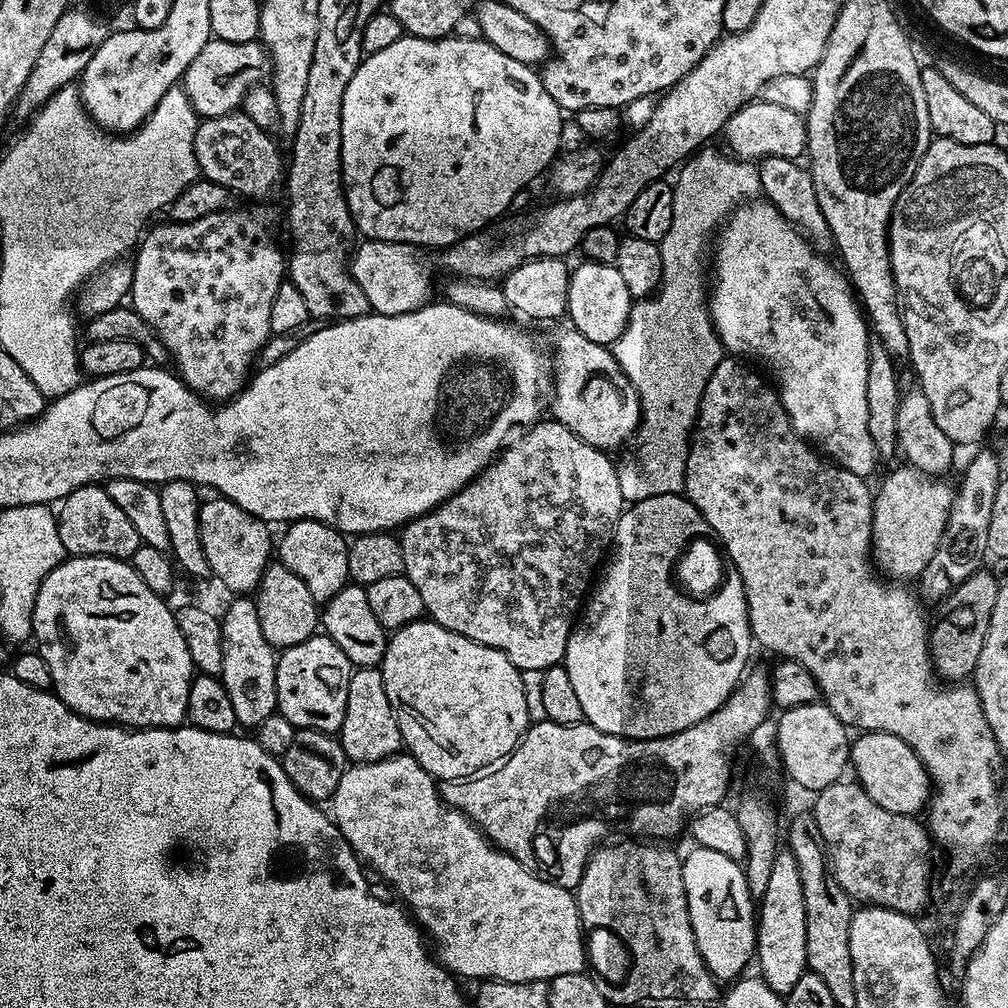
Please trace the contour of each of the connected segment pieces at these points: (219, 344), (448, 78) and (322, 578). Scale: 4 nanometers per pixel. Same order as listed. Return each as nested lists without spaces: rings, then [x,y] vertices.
[[[225,210],[215,212],[206,218],[198,218],[194,222],[186,222],[178,224],[175,222],[167,222],[168,224],[160,224],[156,229],[149,231],[147,235],[141,239],[138,247],[135,249],[134,263],[132,264],[132,290],[130,293],[131,307],[147,324],[152,327],[156,337],[164,344],[167,355],[172,356],[175,371],[187,388],[191,388],[193,392],[198,393],[209,402],[227,402],[236,396],[244,388],[250,379],[250,373],[253,371],[252,360],[259,357],[262,346],[272,335],[270,330],[270,305],[274,303],[274,294],[278,294],[278,286],[285,283],[286,280],[286,256],[276,249],[274,241],[268,237],[268,232],[264,229],[264,224],[260,220],[255,220],[248,212],[232,212],[233,210]]]
[[[403,34],[390,46],[367,53],[360,61],[354,78],[350,78],[350,86],[346,86],[346,98],[342,98],[340,173],[344,176],[344,197],[357,233],[369,240],[411,246],[421,244],[424,248],[441,250],[456,245],[464,237],[483,233],[483,228],[491,220],[498,219],[531,180],[538,179],[543,172],[545,175],[551,169],[562,148],[560,135],[565,123],[562,109],[556,105],[554,98],[550,98],[550,94],[546,94],[546,86],[540,80],[539,71],[522,62],[514,62],[514,58],[506,58],[506,54],[502,54],[502,50],[498,50],[489,40],[471,40],[455,34],[427,40]]]
[[[293,520],[287,525],[284,537],[278,540],[279,563],[284,564],[306,586],[310,589],[310,594],[318,602],[327,602],[342,590],[348,579],[348,545],[345,533],[339,532],[328,524],[323,524],[320,520]]]

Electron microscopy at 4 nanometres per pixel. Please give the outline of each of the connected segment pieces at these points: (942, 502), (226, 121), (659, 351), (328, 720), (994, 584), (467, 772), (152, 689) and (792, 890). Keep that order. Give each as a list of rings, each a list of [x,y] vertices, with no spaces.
[[[911,466],[903,467],[904,468],[894,469],[893,472],[881,482],[880,489],[878,487],[875,489],[874,499],[872,501],[872,551],[870,556],[874,561],[875,567],[879,569],[881,573],[889,572],[889,574],[892,575],[889,577],[891,577],[893,581],[912,582],[919,577],[922,570],[926,570],[926,565],[930,562],[930,558],[934,558],[934,550],[938,550],[938,542],[942,538],[942,534],[946,530],[948,519],[950,518],[950,506],[952,505],[954,488],[951,483],[949,485],[947,484],[947,479],[928,476],[925,472],[919,472],[917,468]]]
[[[243,110],[227,112],[221,116],[209,116],[196,125],[194,154],[196,167],[203,179],[221,184],[229,193],[250,196],[260,200],[276,187],[281,187],[286,176],[286,160],[280,157],[269,133],[258,126]]]
[[[712,146],[705,147],[693,153],[679,167],[678,178],[673,183],[674,207],[670,230],[658,244],[663,266],[659,288],[647,299],[637,299],[633,303],[626,330],[610,348],[626,378],[637,391],[643,416],[638,431],[640,445],[636,448],[636,464],[621,463],[618,468],[622,498],[628,504],[636,504],[658,494],[679,493],[683,489],[688,446],[694,431],[696,412],[700,409],[700,399],[706,390],[706,382],[710,382],[714,370],[726,356],[726,349],[716,335],[712,313],[706,303],[704,248],[708,234],[728,218],[732,209],[759,195],[761,178],[759,167],[753,161],[721,152],[712,149]]]
[[[317,634],[279,653],[276,662],[276,706],[295,729],[339,733],[346,718],[346,698],[354,666],[327,634]]]
[[[981,570],[970,574],[966,582],[962,582],[951,594],[939,601],[940,613],[936,616],[937,624],[933,623],[928,633],[928,653],[932,656],[932,666],[941,681],[962,682],[975,673],[978,654],[982,654],[982,646],[986,642],[990,614],[994,614],[994,602],[1000,593],[1000,586],[999,579],[995,580],[987,570]]]
[[[421,618],[410,622],[406,626],[395,629],[388,636],[388,645],[384,651],[384,657],[380,659],[378,667],[382,674],[382,682],[386,686],[386,698],[390,698],[390,706],[396,715],[400,738],[407,755],[413,756],[437,781],[467,780],[477,774],[483,773],[485,770],[491,769],[493,766],[499,765],[501,761],[511,756],[513,750],[519,746],[524,733],[530,727],[528,711],[526,710],[526,694],[522,686],[520,669],[513,666],[510,658],[506,658],[506,654],[502,654],[490,646],[482,646],[478,642],[474,642],[470,638],[458,634],[454,630],[446,630],[441,624],[436,623],[431,618]]]
[[[68,556],[65,558],[41,583],[33,608],[32,636],[34,641],[36,640],[35,647],[40,656],[46,658],[46,666],[50,666],[51,691],[55,692],[56,697],[66,706],[70,706],[70,710],[74,710],[79,716],[85,716],[87,720],[99,720],[101,724],[119,724],[122,728],[181,727],[188,714],[188,699],[194,669],[190,650],[186,650],[186,638],[182,638],[182,630],[178,630],[176,613],[171,607],[168,609],[168,602],[165,597],[150,590],[146,582],[142,582],[138,570],[134,570],[129,561],[105,556]]]
[[[790,850],[776,854],[774,870],[770,870],[770,883],[766,894],[758,900],[755,963],[760,963],[759,975],[776,992],[786,994],[794,990],[794,982],[802,978],[808,967],[806,958],[806,898],[802,894],[802,874]]]

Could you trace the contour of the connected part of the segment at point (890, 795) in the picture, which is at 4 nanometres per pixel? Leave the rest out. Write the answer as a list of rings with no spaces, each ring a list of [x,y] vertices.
[[[864,730],[857,736],[860,737],[857,740],[855,737],[850,744],[850,768],[853,773],[856,771],[855,783],[866,790],[882,810],[903,816],[923,813],[932,799],[932,780],[915,750],[894,734]]]

